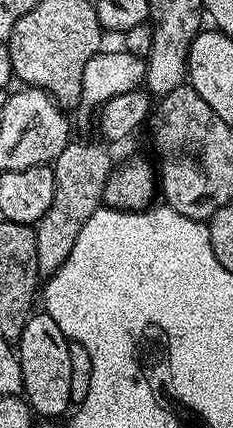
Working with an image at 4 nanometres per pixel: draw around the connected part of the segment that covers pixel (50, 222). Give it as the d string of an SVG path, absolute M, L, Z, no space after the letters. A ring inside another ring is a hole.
M72 138L55 158L53 205L49 205L38 223L34 224L40 276L50 277L67 260L69 253L73 253L73 245L77 245L77 233L85 229L85 221L89 221L89 217L93 217L93 213L103 203L105 185L111 176L113 162L110 153L106 151L108 148L102 142L99 143Z

